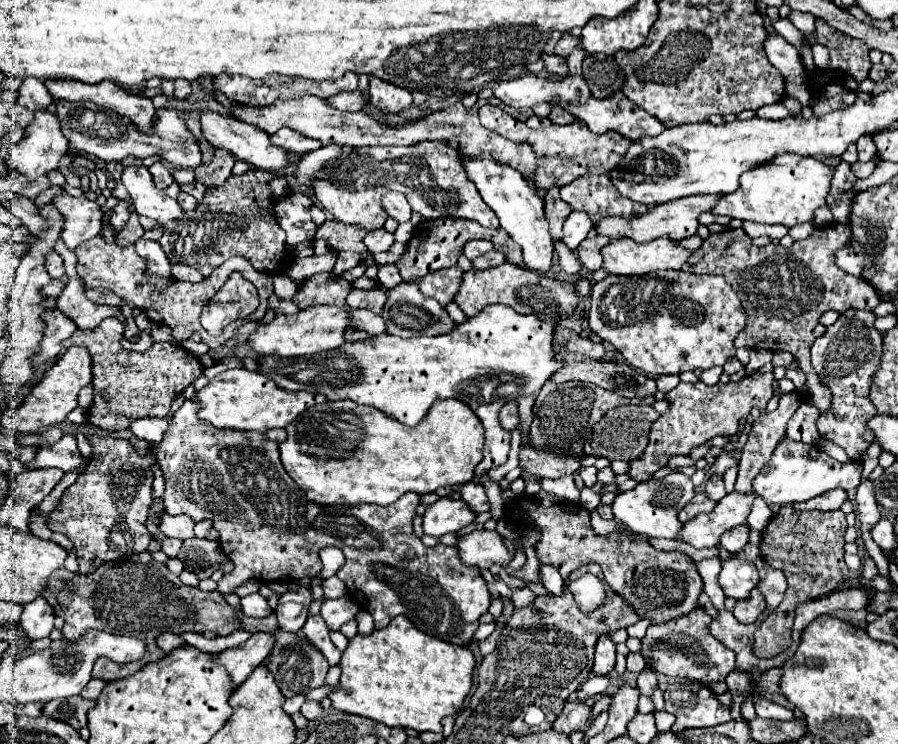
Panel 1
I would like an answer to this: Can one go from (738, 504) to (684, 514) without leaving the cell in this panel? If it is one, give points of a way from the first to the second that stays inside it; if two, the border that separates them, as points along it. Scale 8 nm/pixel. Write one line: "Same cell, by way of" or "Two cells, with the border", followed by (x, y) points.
Two cells, with the border (683, 524), (687, 523), (687, 521), (691, 521), (691, 519), (695, 519), (697, 515), (703, 513), (710, 513), (711, 511), (714, 511), (716, 503)

